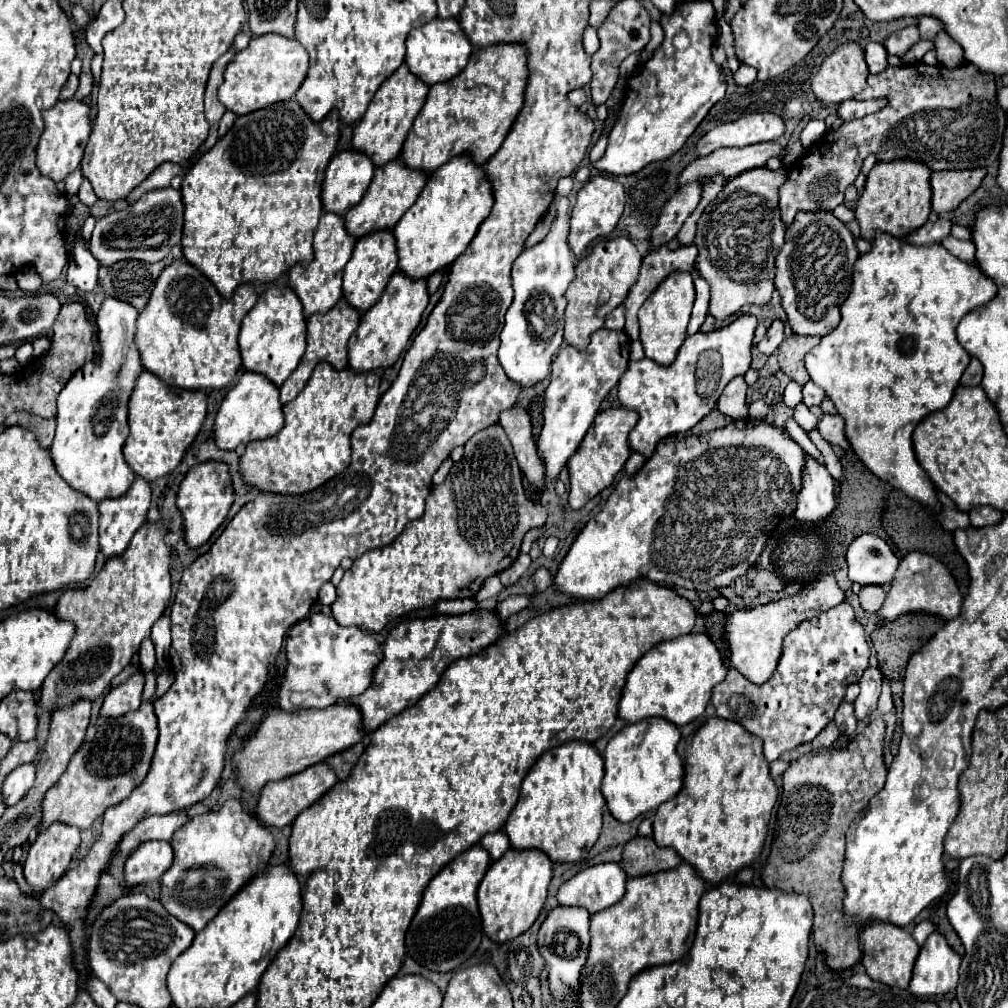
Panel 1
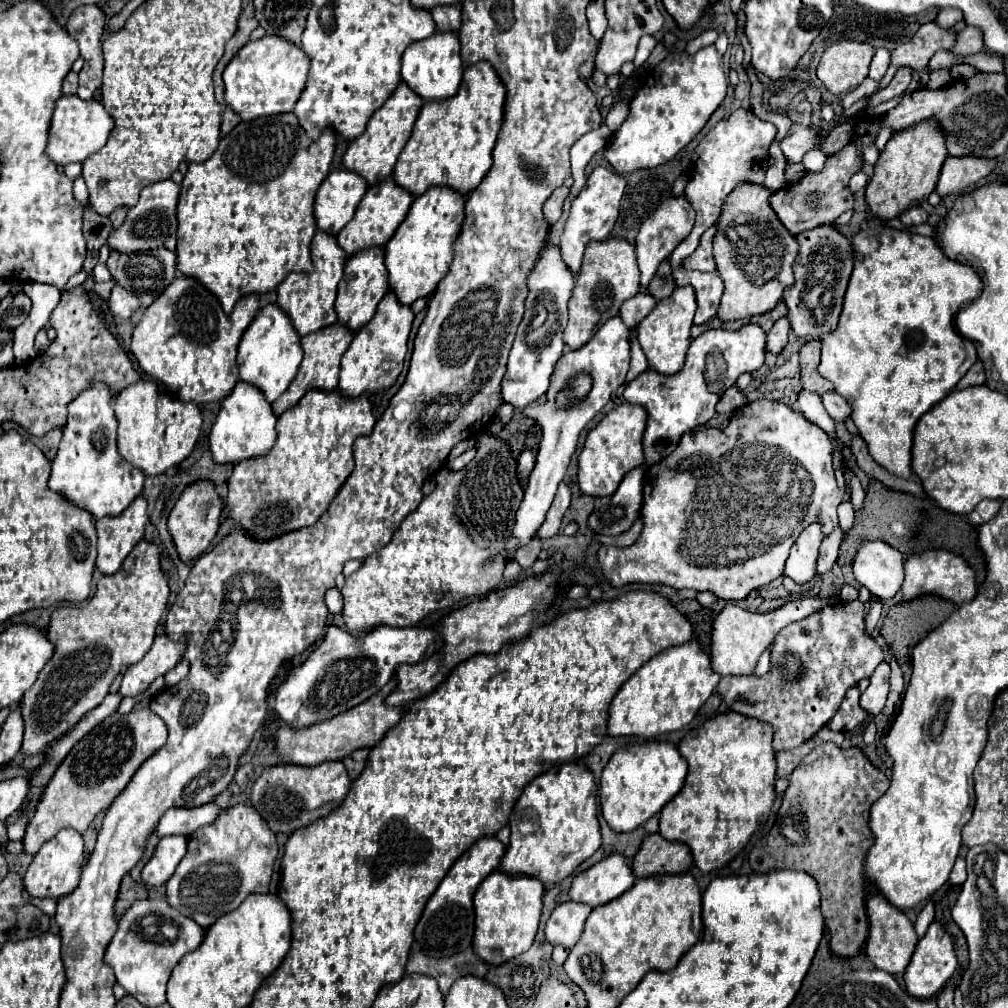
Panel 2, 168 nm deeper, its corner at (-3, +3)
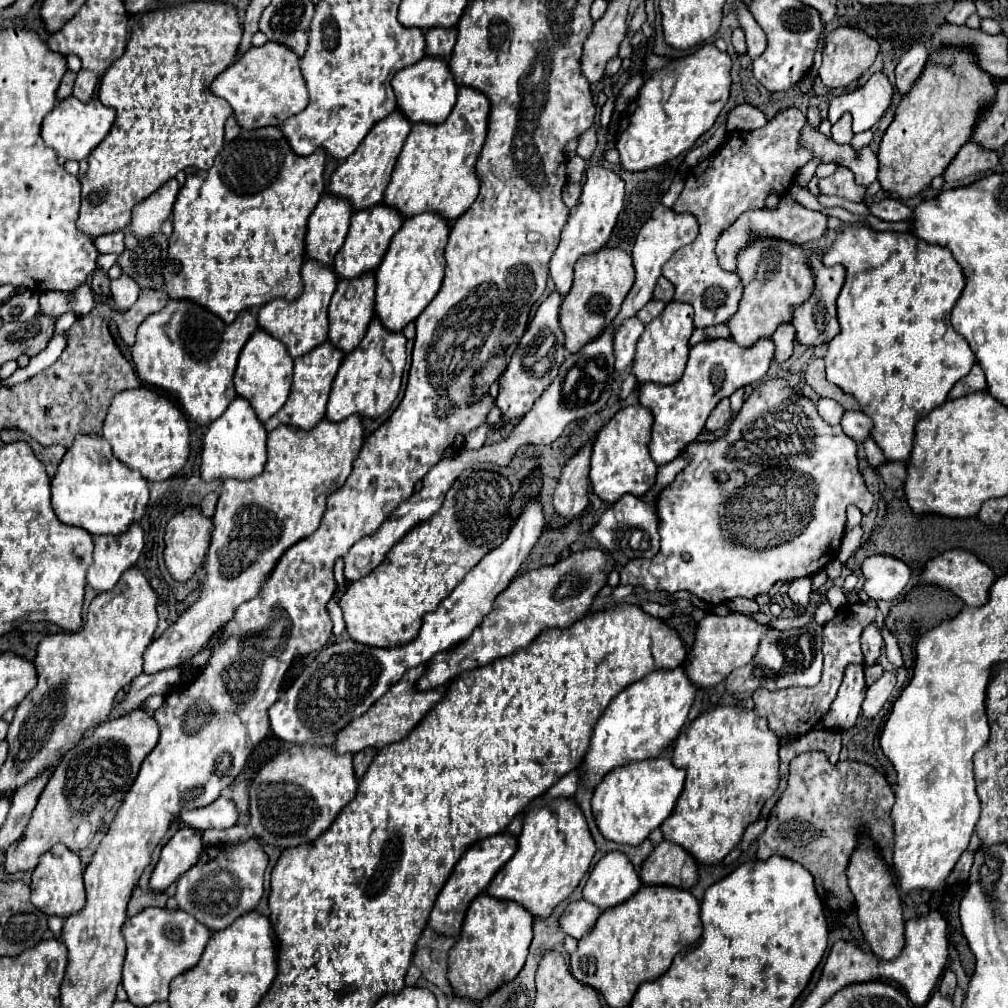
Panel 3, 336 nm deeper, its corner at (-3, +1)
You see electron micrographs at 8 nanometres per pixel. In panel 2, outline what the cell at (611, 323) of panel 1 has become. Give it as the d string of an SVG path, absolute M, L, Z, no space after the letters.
M638 292L634 298L630 298L622 304L620 316L622 316L624 324L628 324L632 328L632 326L638 326L648 316L648 312L654 310L654 306L656 306L656 300L648 292Z

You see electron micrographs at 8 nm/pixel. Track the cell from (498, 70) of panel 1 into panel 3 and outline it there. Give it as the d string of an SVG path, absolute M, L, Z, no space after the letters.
M460 86L458 102L446 122L412 124L402 154L394 166L390 184L384 192L384 202L398 208L406 218L424 210L440 212L448 220L462 216L478 198L480 180L476 176L476 162L488 134L488 116L490 102L484 92Z

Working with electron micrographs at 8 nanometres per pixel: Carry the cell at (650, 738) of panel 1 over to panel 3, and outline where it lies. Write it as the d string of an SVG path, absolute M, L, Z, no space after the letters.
M650 758L648 762L628 762L620 770L612 770L592 796L592 814L604 838L618 844L640 844L658 828L674 810L684 788L686 770L676 768L670 758Z

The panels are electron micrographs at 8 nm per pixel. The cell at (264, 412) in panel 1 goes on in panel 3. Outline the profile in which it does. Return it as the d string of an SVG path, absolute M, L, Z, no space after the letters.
M236 396L234 402L226 408L226 412L208 426L208 432L204 436L202 466L200 466L202 478L204 480L216 480L216 478L250 480L258 476L266 464L266 454L268 454L266 438L268 438L268 432L264 424L256 418L256 410L252 410L248 400Z

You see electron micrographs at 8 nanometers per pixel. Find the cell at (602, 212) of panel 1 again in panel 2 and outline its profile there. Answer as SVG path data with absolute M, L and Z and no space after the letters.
M598 166L588 176L588 182L580 190L580 194L572 200L570 216L568 216L564 232L560 236L562 262L572 270L572 274L578 274L578 270L582 266L582 254L584 254L586 244L592 240L608 238L610 230L614 228L614 224L618 220L618 210L620 210L620 200L624 196L624 188L626 188L626 180L620 174L616 174L604 166Z

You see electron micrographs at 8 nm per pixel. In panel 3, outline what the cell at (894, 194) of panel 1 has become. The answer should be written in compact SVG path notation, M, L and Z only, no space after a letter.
M942 48L940 52L930 54L930 62L926 64L922 76L912 86L912 90L902 98L900 106L896 108L896 116L880 142L878 182L882 190L896 198L914 198L922 190L926 190L936 176L944 174L946 166L952 162L956 152L968 142L980 106L988 104L994 98L994 94L996 94L996 84L992 76L980 70L976 66L976 60L972 60L972 54L968 54L966 50Z

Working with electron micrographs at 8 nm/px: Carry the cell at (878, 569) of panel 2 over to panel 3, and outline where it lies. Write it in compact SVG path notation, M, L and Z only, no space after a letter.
M874 554L862 562L862 574L866 578L864 592L872 600L894 600L910 580L910 568L888 554Z

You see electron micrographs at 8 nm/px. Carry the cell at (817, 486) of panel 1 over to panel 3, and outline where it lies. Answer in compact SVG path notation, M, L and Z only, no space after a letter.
M812 576L810 578L796 578L788 584L788 596L792 598L792 602L796 604L798 610L808 606L810 592L812 592Z

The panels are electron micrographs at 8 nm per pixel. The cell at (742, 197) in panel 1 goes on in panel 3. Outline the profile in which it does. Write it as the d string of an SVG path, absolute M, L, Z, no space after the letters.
M750 238L748 246L738 250L736 274L740 274L744 290L736 314L726 324L732 340L740 346L752 346L758 338L772 336L778 324L790 322L792 306L802 304L814 288L814 276L806 264L806 250L778 238Z

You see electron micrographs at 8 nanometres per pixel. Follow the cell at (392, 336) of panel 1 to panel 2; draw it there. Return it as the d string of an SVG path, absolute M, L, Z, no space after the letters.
M388 292L380 300L374 318L354 334L350 348L342 356L340 382L338 382L338 390L342 392L342 396L348 396L348 398L356 398L362 394L370 396L370 394L388 390L390 386L396 384L396 380L404 368L412 320L414 320L412 310L404 308L396 300L396 296L392 296L392 292Z

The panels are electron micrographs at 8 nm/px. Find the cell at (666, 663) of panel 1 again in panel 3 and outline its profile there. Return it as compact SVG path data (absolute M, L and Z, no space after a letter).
M684 666L674 670L654 670L646 678L624 688L604 710L600 722L594 726L590 748L584 756L582 780L588 786L596 786L612 768L622 766L630 760L656 758L660 752L680 734L686 724L690 706L696 698L698 686L692 684Z

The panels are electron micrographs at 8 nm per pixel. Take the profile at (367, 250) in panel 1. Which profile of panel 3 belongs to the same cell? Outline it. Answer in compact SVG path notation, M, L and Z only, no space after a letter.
M374 272L364 274L364 278L340 278L338 288L332 296L328 316L330 316L330 334L328 340L340 348L344 354L354 350L356 344L360 344L360 338L364 338L366 328L374 316L374 304L376 304L376 282L374 282Z

